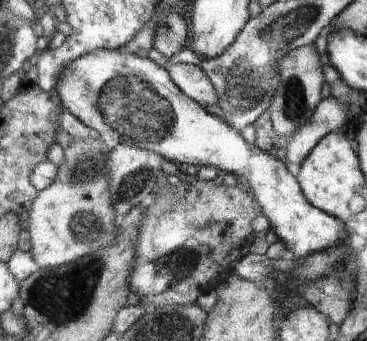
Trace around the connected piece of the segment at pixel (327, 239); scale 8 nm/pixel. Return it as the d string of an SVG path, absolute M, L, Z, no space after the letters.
M100 48L68 62L63 67L63 73L59 75L56 87L64 109L92 131L100 134L109 148L118 146L119 143L138 146L156 152L182 167L214 166L224 173L229 171L236 177L243 178L261 215L264 215L271 225L271 237L284 242L289 255L296 260L308 258L319 251L339 249L340 246L351 248L346 228L336 216L320 211L320 208L314 207L307 200L299 180L291 174L286 164L275 154L264 151L255 143L248 143L244 135L231 128L224 119L210 114L196 100L190 99L175 84L167 67L162 67L144 56L136 57L133 53L123 53L121 49Z

